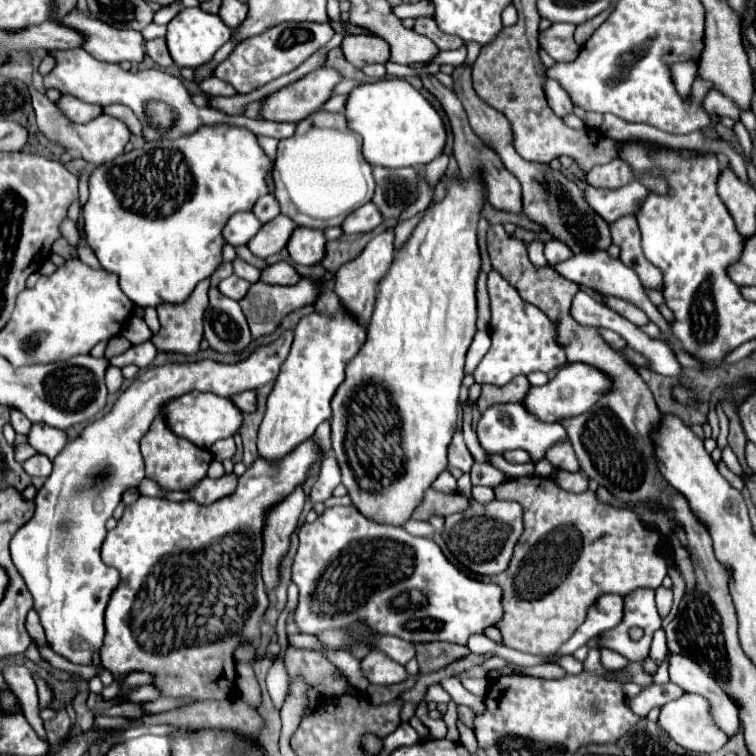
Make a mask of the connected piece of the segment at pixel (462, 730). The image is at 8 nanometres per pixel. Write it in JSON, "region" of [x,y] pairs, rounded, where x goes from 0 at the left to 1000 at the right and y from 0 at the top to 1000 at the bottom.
{"region":[[[607,952],[604,954],[604,963],[607,967],[607,981],[623,996],[630,996],[632,992],[632,985],[627,967]]]}

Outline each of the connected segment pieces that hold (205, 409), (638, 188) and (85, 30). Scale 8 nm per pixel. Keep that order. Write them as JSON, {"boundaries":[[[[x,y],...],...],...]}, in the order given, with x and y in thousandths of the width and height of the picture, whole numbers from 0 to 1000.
{"boundaries":[[[[246,520],[246,522],[220,533],[220,538],[214,544],[230,573],[235,573],[238,578],[254,583],[257,589],[262,589],[267,594],[278,594],[278,589],[286,586],[288,581],[312,575],[323,560],[323,546],[304,528],[288,525],[283,520]]],[[[844,239],[831,242],[820,250],[786,250],[778,245],[775,266],[778,271],[804,295],[815,292],[823,284],[841,284],[847,276],[844,266],[852,266],[857,258],[854,247]]],[[[98,9],[79,25],[79,33],[98,38],[108,46],[108,65],[130,81],[161,83],[172,81],[183,86],[190,78],[190,52],[177,38],[153,38],[119,20],[111,20]]]]}

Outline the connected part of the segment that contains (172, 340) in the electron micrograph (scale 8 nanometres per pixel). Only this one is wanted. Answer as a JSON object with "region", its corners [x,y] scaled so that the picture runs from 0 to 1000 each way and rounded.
{"region":[[[270,369],[259,377],[254,390],[243,401],[214,401],[206,409],[212,422],[212,438],[198,451],[212,467],[257,470],[265,462],[267,422],[275,403],[275,380],[278,369]]]}

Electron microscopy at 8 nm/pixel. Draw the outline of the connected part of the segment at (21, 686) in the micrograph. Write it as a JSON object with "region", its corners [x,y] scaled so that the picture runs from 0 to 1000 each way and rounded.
{"region":[[[11,882],[5,885],[5,898],[11,901],[11,906],[16,909],[16,914],[21,917],[21,922],[29,927],[32,935],[32,948],[37,951],[37,956],[42,959],[42,964],[50,970],[53,978],[63,980],[56,951],[50,948],[50,914],[48,914],[48,903],[40,893],[40,888],[34,882]]]}

